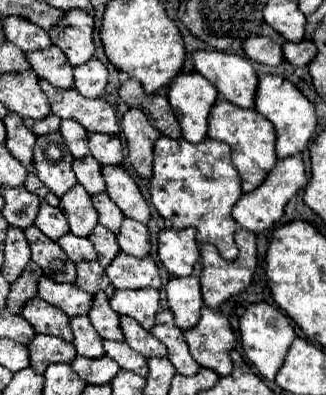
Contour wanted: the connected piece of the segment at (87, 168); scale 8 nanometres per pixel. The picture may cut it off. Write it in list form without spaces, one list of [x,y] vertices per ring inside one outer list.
[[[94,156],[74,160],[72,168],[76,172],[78,184],[82,184],[86,192],[90,192],[90,194],[106,192],[106,184],[102,182],[102,166],[98,164],[98,160]]]

